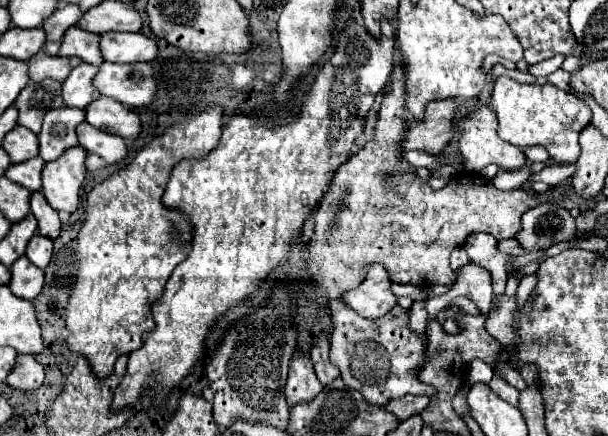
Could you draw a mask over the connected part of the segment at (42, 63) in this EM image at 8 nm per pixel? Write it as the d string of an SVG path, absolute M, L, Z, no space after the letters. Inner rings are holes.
M39 50L27 64L29 64L29 80L31 82L43 82L45 78L63 82L69 76L69 72L79 64L79 60L49 56L43 50Z

